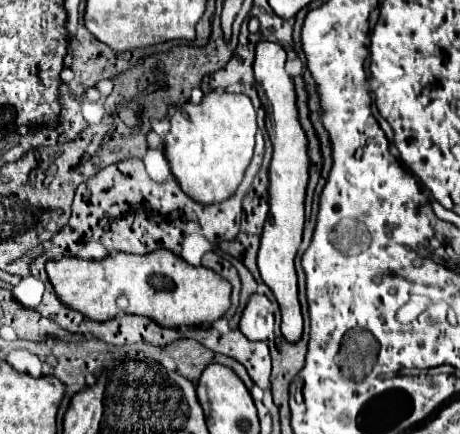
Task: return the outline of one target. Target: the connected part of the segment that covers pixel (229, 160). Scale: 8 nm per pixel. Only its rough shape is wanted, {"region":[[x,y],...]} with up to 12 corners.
{"region":[[210,92],[180,104],[164,154],[182,192],[220,204],[254,154],[256,108]]}

